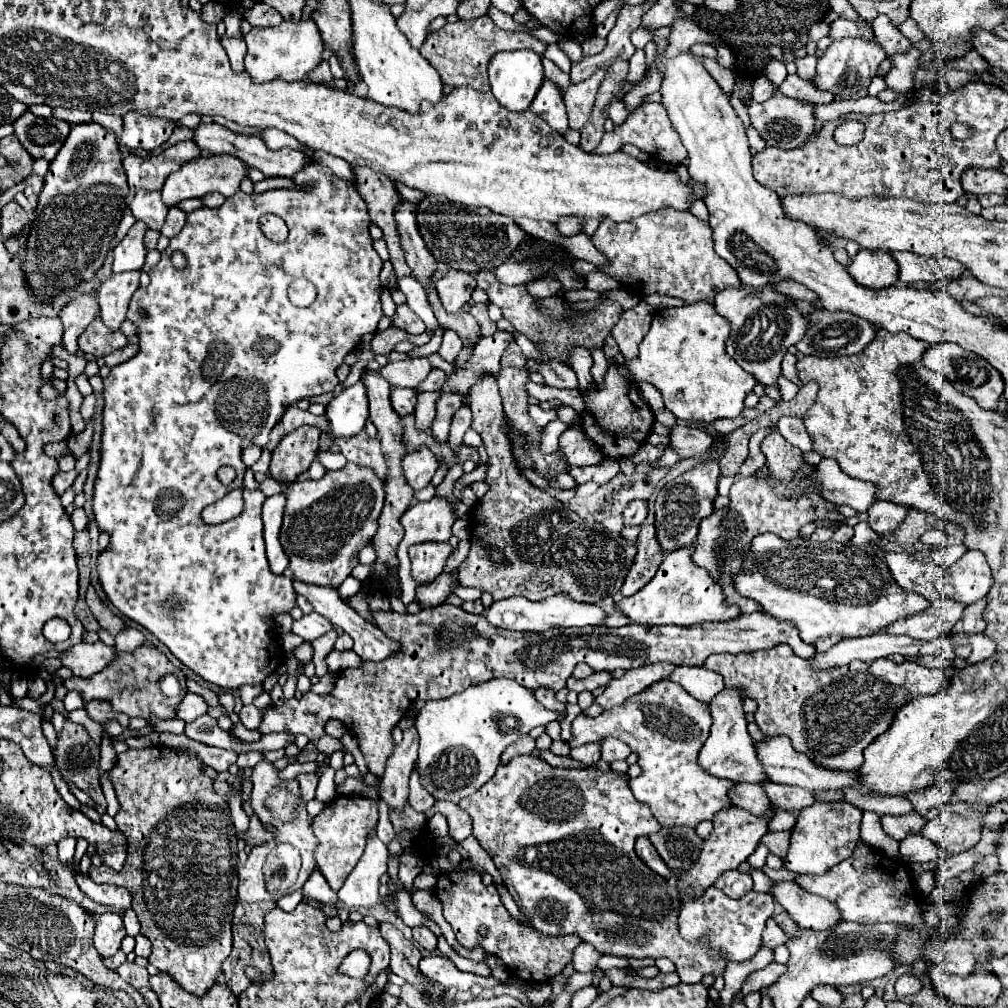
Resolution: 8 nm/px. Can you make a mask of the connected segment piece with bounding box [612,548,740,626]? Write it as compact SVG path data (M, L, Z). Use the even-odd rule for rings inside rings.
M680 548L678 552L670 552L660 564L656 576L640 588L634 596L628 596L616 604L612 610L622 612L634 624L650 624L650 626L692 626L698 622L722 622L736 618L740 612L734 606L724 604L722 588L710 580L708 572L692 564L692 548Z

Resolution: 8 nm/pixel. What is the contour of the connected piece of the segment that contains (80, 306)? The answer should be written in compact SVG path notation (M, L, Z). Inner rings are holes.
M80 296L72 300L62 312L60 320L64 324L64 336L62 346L68 350L68 354L78 354L78 336L84 332L84 328L98 316L98 298L96 296Z

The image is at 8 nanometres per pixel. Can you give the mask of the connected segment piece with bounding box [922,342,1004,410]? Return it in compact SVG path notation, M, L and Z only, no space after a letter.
M944 342L944 344L930 346L922 354L922 366L932 372L944 374L958 392L974 398L986 410L996 410L998 402L1002 400L1004 384L1002 384L1002 376L998 376L998 370L990 368L990 364L986 364L986 360L982 360L982 356L974 356L974 352L966 352L964 348L958 348L958 344Z

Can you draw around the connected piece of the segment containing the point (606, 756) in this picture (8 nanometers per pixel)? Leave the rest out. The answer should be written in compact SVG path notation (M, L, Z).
M604 738L602 740L602 760L606 760L606 762L626 760L630 752L632 750L626 744L622 744L620 740L616 740L616 738Z

